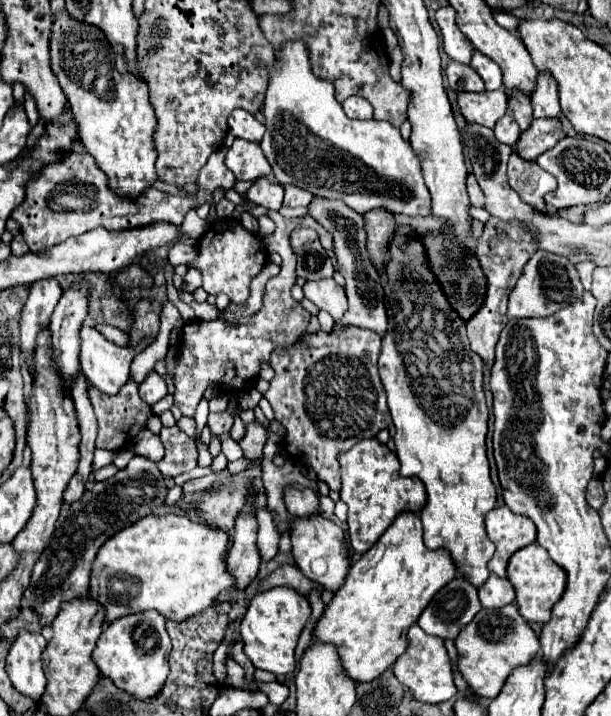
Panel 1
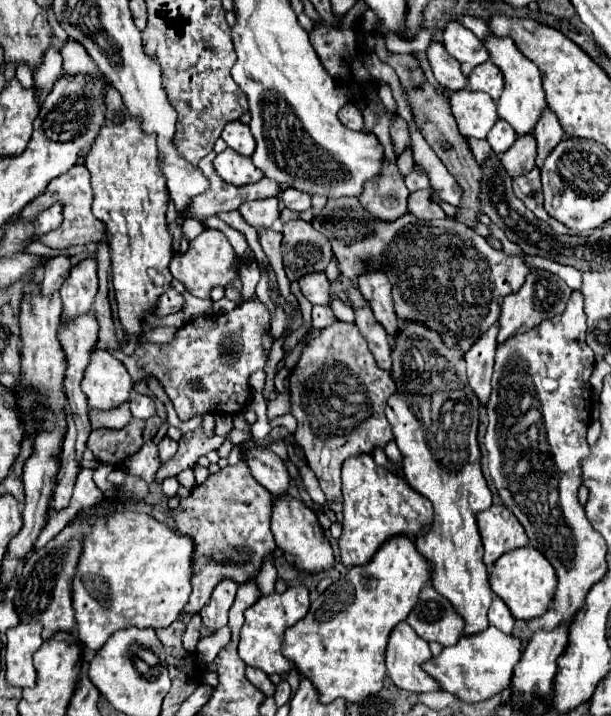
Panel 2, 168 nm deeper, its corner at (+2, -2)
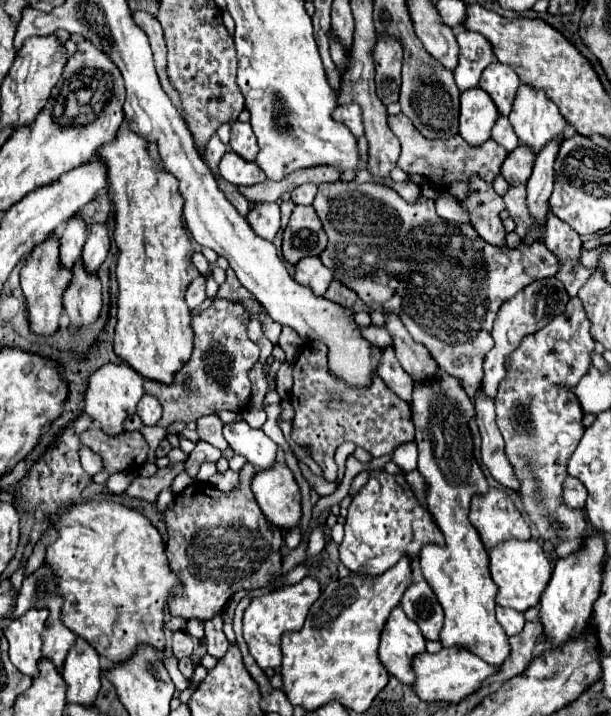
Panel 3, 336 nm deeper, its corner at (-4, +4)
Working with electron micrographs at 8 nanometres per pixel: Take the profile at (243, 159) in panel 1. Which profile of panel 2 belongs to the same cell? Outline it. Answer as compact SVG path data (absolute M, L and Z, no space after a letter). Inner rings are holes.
M226 148L222 154L218 154L214 158L214 168L216 168L216 172L222 180L226 180L228 184L234 184L234 186L252 184L252 182L258 182L264 176L252 164L250 158L240 156L238 152L234 152L230 148Z

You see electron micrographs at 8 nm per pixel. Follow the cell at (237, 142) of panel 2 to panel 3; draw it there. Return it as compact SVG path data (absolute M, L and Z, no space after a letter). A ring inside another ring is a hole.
M234 122L232 124L232 136L230 136L230 148L244 156L244 160L254 160L258 154L258 144L256 144L256 136L250 128L248 122Z

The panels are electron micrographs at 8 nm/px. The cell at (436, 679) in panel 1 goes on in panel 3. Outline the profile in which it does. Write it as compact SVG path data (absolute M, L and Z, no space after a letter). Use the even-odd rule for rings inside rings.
M400 606L392 610L378 648L380 662L384 668L404 684L414 684L416 674L412 660L416 654L426 652L426 638L422 636L416 622L412 622Z

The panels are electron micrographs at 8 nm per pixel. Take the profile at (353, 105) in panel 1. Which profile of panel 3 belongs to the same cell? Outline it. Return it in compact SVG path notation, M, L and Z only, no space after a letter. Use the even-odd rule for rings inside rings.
M350 102L350 104L344 104L344 106L338 106L334 118L342 124L346 124L352 134L356 134L358 138L364 134L364 122L362 122L362 108L356 104L356 102Z

